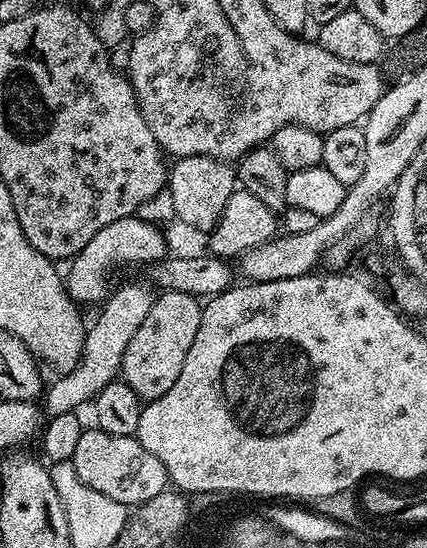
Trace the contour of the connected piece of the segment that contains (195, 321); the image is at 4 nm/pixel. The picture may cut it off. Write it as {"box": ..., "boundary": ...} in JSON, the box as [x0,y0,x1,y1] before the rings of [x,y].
{"box":[120,290,201,400],"boundary":[[[165,290],[157,295],[152,298],[152,306],[144,314],[142,324],[138,324],[138,332],[130,336],[130,344],[126,344],[126,352],[120,365],[122,381],[129,385],[141,400],[166,396],[166,392],[174,388],[174,380],[178,380],[182,364],[186,364],[186,352],[190,352],[190,344],[194,344],[194,336],[198,336],[200,323],[201,299],[195,298],[193,294],[173,290]]]}

